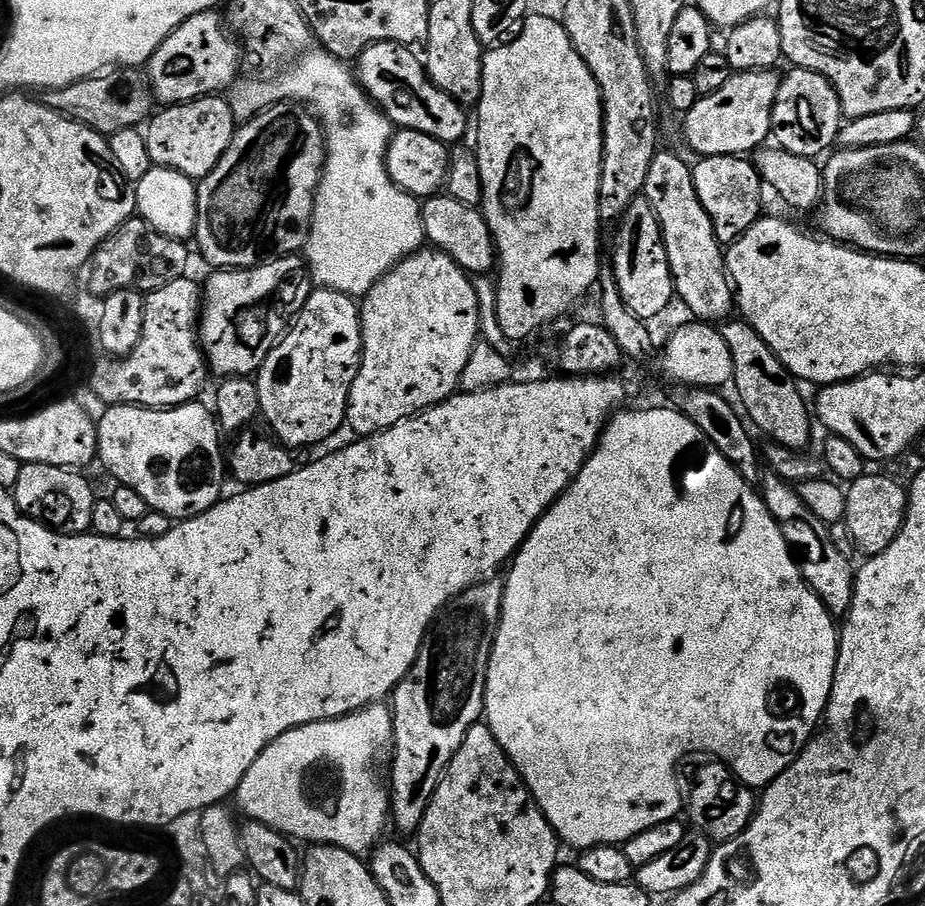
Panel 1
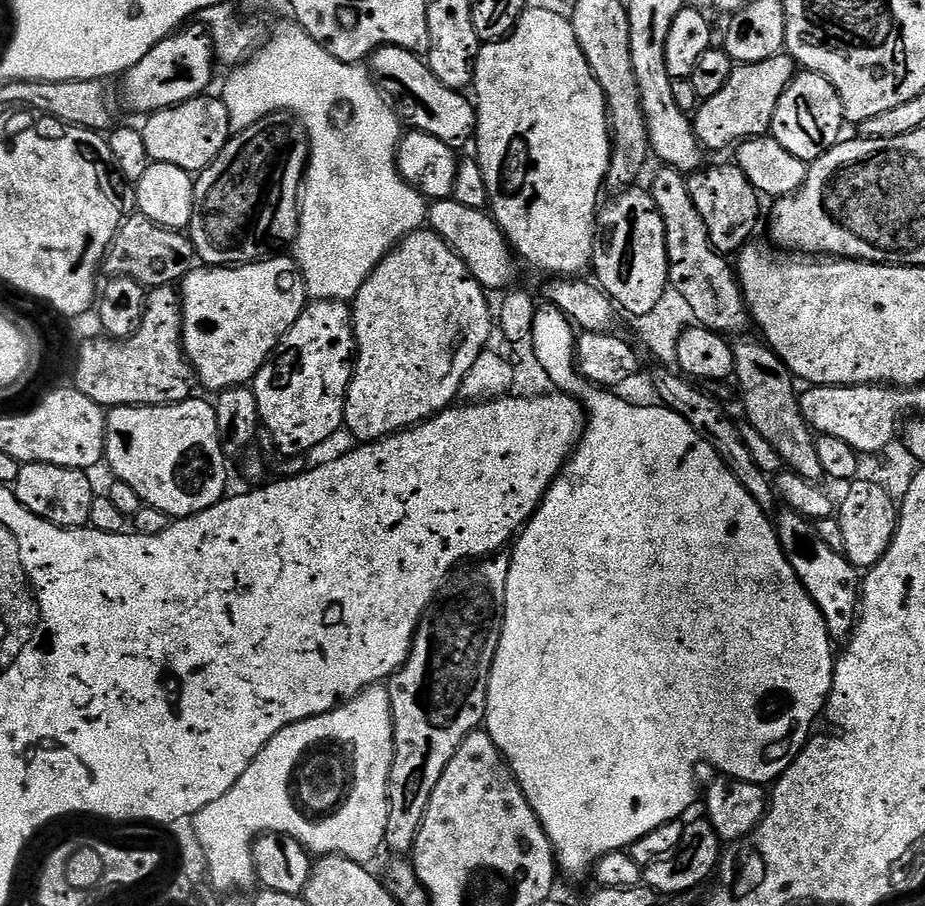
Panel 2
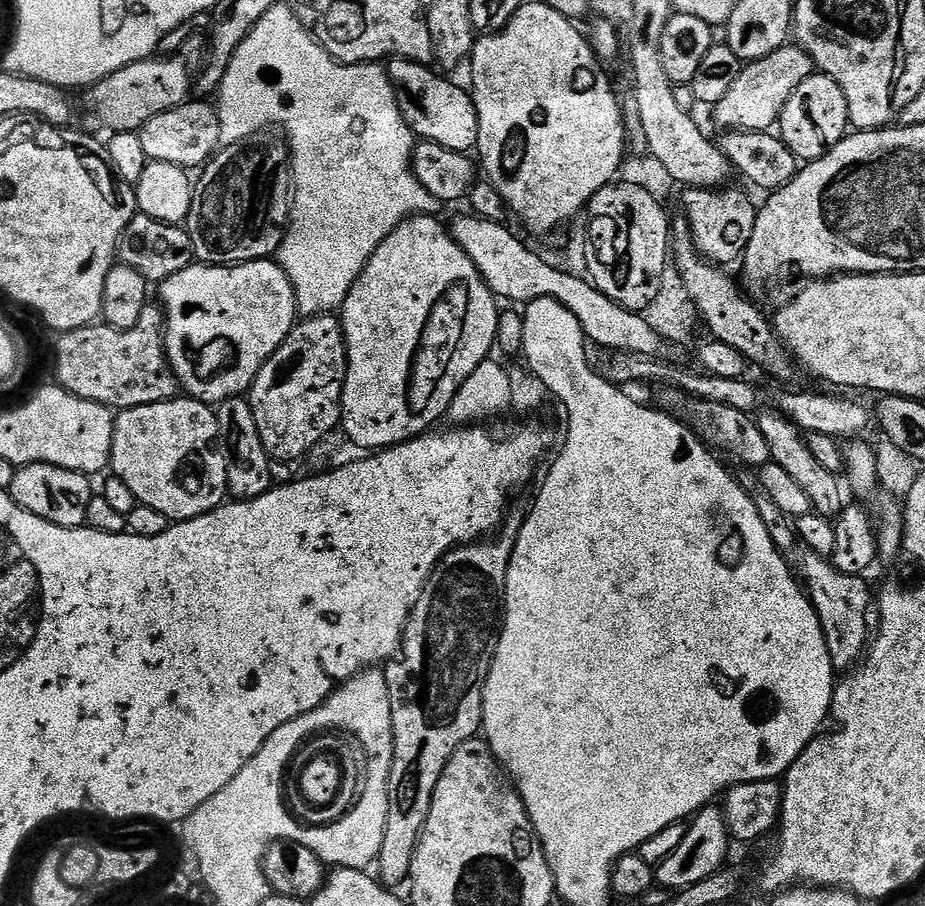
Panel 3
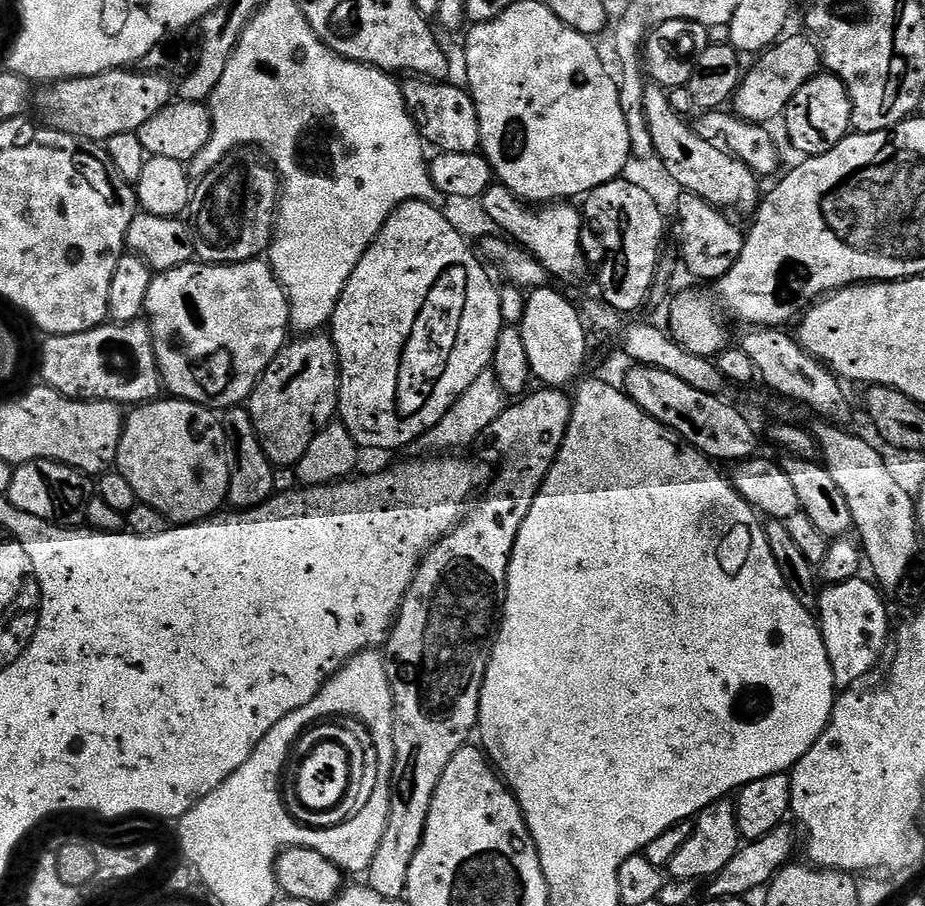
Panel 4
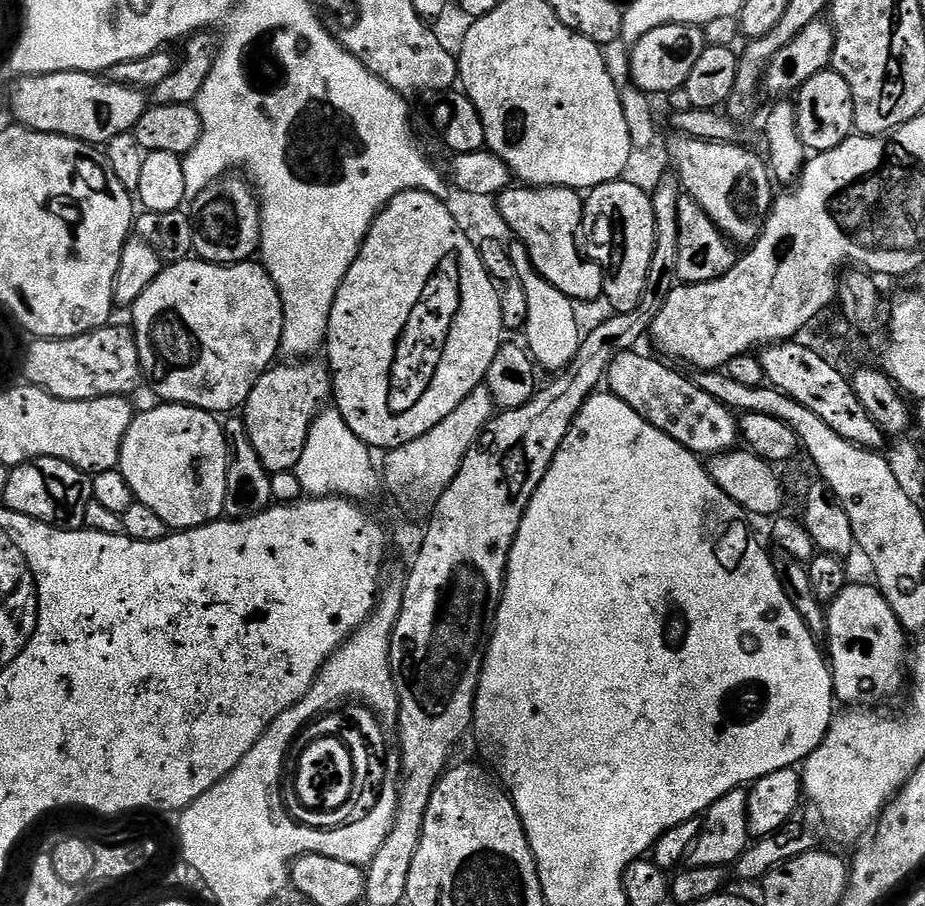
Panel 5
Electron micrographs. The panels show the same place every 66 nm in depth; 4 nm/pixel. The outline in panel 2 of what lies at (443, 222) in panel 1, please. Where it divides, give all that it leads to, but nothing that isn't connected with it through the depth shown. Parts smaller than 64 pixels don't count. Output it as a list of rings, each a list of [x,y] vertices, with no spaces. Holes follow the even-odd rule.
[[[454,199],[434,200],[428,206],[427,227],[437,232],[448,245],[462,258],[466,270],[485,290],[492,288],[513,287],[516,280],[516,264],[518,257],[512,245],[504,237],[504,232],[496,225],[496,221],[485,210],[470,210],[470,206],[462,206]]]

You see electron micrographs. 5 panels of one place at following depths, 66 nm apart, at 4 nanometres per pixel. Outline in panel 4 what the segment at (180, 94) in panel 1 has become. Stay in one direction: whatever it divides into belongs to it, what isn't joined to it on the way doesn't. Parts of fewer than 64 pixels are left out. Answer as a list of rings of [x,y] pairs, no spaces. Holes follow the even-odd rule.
[[[114,68],[111,72],[103,72],[97,76],[76,76],[73,80],[57,80],[44,93],[39,93],[40,112],[44,115],[43,123],[50,128],[56,128],[59,132],[65,132],[71,136],[77,136],[83,140],[106,142],[114,138],[114,134],[126,134],[127,132],[139,133],[140,127],[158,110],[172,103],[174,99],[174,84],[169,77],[154,72],[141,72],[139,70],[125,70]]]

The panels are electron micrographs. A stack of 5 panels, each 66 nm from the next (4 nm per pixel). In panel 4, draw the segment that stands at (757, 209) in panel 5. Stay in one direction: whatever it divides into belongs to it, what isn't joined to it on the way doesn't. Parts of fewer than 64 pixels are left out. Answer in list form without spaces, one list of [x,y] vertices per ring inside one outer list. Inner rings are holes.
[[[659,86],[646,88],[645,116],[656,157],[666,166],[666,170],[677,180],[683,191],[698,194],[721,210],[733,208],[736,212],[755,213],[762,199],[761,181],[756,173],[737,156],[718,150],[718,146],[710,146],[710,142],[698,138],[691,123],[672,109],[665,89]]]

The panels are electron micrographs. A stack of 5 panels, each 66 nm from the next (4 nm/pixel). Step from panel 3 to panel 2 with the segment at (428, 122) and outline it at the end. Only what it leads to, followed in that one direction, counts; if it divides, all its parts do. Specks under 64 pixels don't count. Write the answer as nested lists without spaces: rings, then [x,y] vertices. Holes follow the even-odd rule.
[[[379,48],[370,57],[370,75],[377,88],[390,101],[392,109],[409,129],[425,132],[450,147],[460,150],[464,143],[471,141],[476,134],[476,105],[471,99],[464,97],[463,91],[438,82],[435,74],[428,69],[427,63],[417,53],[405,48]]]

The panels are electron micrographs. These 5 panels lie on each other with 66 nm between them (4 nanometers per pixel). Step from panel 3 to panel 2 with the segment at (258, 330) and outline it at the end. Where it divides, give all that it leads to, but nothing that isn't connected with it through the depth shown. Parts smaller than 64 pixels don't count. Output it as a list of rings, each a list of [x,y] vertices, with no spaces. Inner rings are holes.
[[[277,254],[258,260],[255,264],[193,267],[184,277],[179,293],[180,309],[184,315],[184,354],[192,365],[195,379],[199,383],[201,380],[212,394],[255,381],[260,367],[280,345],[280,339],[288,333],[290,326],[298,322],[310,300],[308,289],[304,286],[304,275],[296,265],[295,259],[288,254]]]

